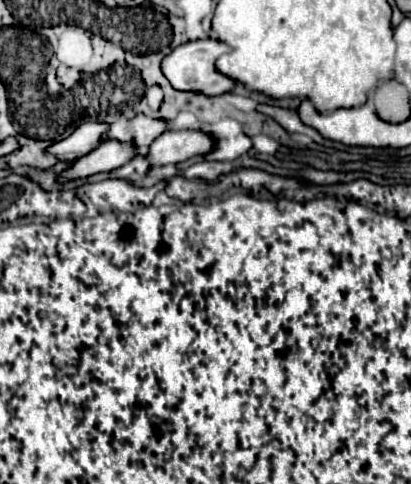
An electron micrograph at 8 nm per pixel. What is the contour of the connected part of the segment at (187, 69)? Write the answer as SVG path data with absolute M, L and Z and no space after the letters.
M200 39L200 41L188 41L180 47L176 47L168 57L164 57L162 61L162 71L168 77L168 81L172 83L174 89L180 91L202 91L206 95L220 95L226 91L234 89L234 79L226 79L226 75L222 75L214 63L220 55L226 55L226 51L230 51L230 47L226 47L226 43L218 43L218 39Z

